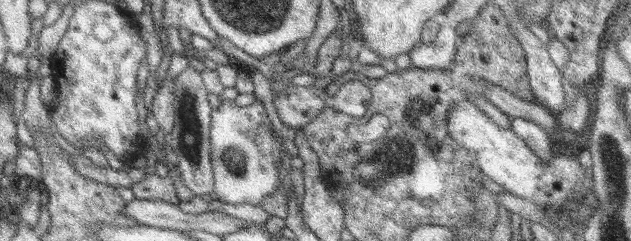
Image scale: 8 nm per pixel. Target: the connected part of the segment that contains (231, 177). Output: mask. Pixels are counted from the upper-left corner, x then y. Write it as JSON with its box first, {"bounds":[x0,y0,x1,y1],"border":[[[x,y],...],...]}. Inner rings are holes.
{"bounds":[208,99,289,205],"border":[[[259,99],[252,104],[238,107],[231,100],[221,100],[217,109],[210,111],[208,127],[210,140],[210,165],[213,184],[212,198],[227,204],[258,205],[281,186],[277,164],[281,154],[289,155],[281,138],[272,131],[265,109]]]}

